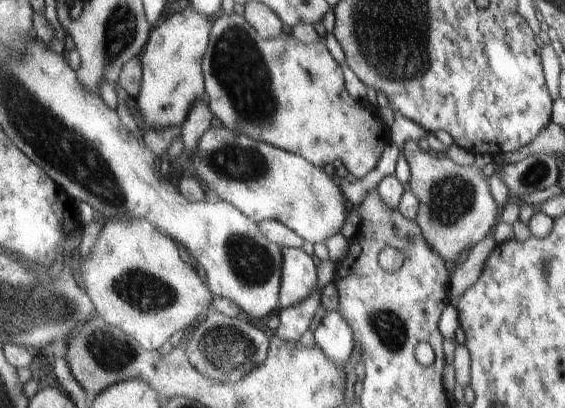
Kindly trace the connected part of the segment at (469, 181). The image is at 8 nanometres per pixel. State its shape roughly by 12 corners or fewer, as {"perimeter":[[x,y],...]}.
{"perimeter":[[404,141],[414,221],[455,266],[500,211],[479,173]]}

